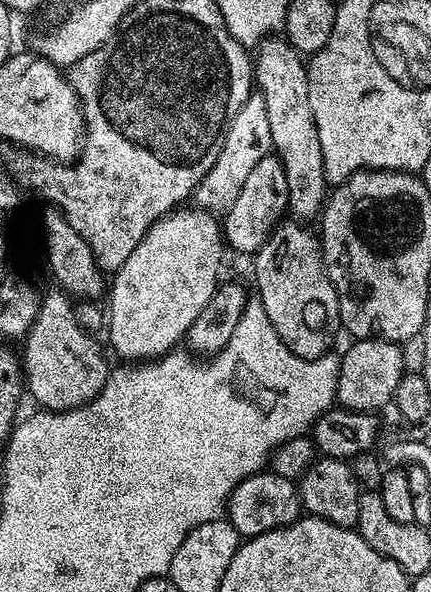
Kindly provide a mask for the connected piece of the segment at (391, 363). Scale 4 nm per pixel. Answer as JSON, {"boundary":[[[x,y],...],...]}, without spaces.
{"boundary":[[[363,338],[352,343],[346,354],[340,355],[341,367],[337,376],[336,401],[344,409],[358,412],[377,412],[380,406],[389,406],[402,374],[406,373],[402,347],[381,338]]]}

